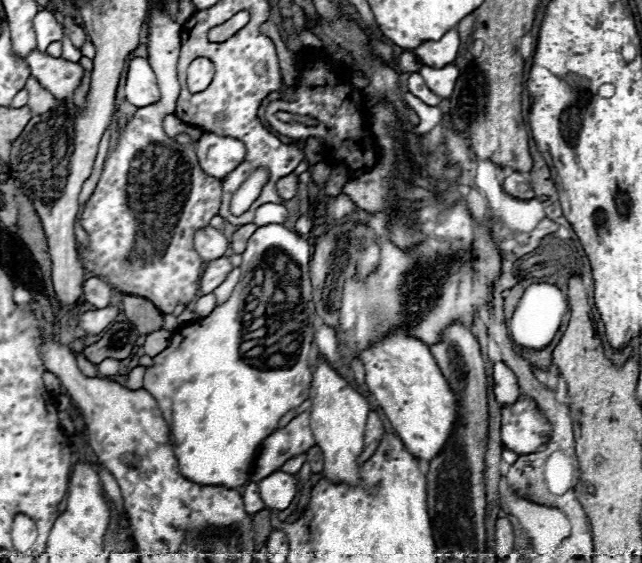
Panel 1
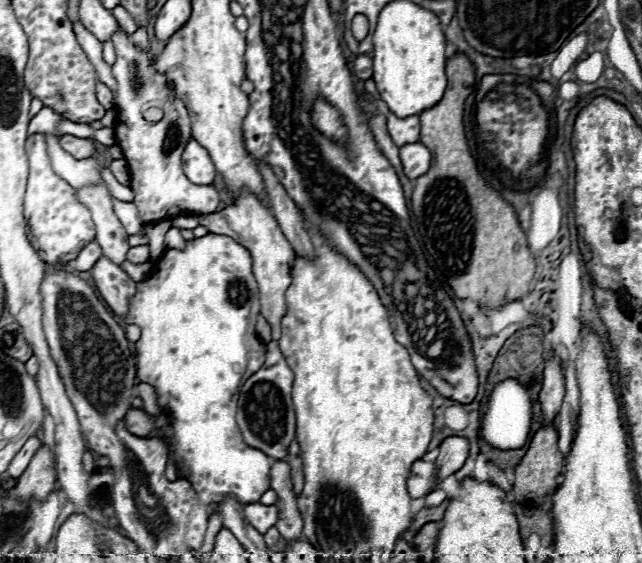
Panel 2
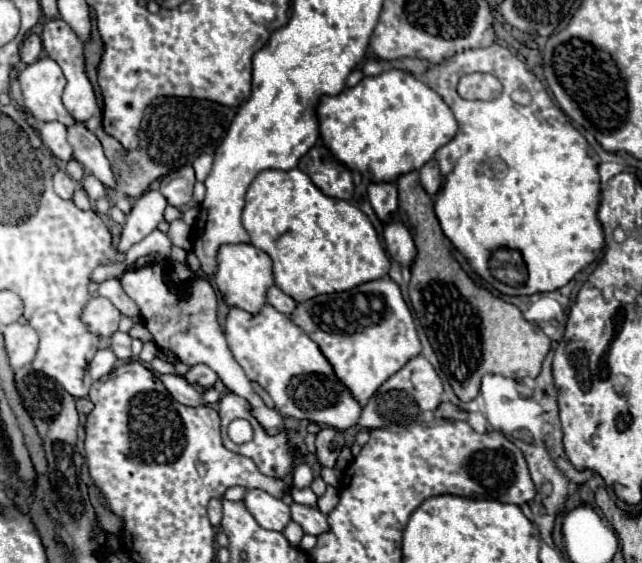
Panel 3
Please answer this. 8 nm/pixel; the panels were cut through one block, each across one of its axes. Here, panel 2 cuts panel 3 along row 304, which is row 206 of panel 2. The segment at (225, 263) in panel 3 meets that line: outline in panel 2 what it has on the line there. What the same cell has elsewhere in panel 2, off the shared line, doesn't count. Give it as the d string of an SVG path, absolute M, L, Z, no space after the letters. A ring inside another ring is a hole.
M240 194L240 198L226 206L222 212L212 212L212 214L202 214L200 224L208 228L208 232L214 234L224 234L240 242L248 252L252 254L252 270L258 282L260 290L260 306L262 306L262 316L268 320L272 328L272 340L280 340L280 322L288 312L286 304L286 290L292 284L292 268L296 260L296 252L284 238L276 218L268 212L268 208L262 206L262 202L254 194Z

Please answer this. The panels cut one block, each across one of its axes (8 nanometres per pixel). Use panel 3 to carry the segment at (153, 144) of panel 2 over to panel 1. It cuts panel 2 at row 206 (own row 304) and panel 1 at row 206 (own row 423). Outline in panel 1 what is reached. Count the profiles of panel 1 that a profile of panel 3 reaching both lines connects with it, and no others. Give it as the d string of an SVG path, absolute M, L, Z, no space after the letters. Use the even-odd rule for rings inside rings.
M268 202L268 204L262 204L256 214L254 214L254 224L256 226L266 226L268 222L284 222L288 216L288 210L282 206L282 204L274 204L274 202Z

